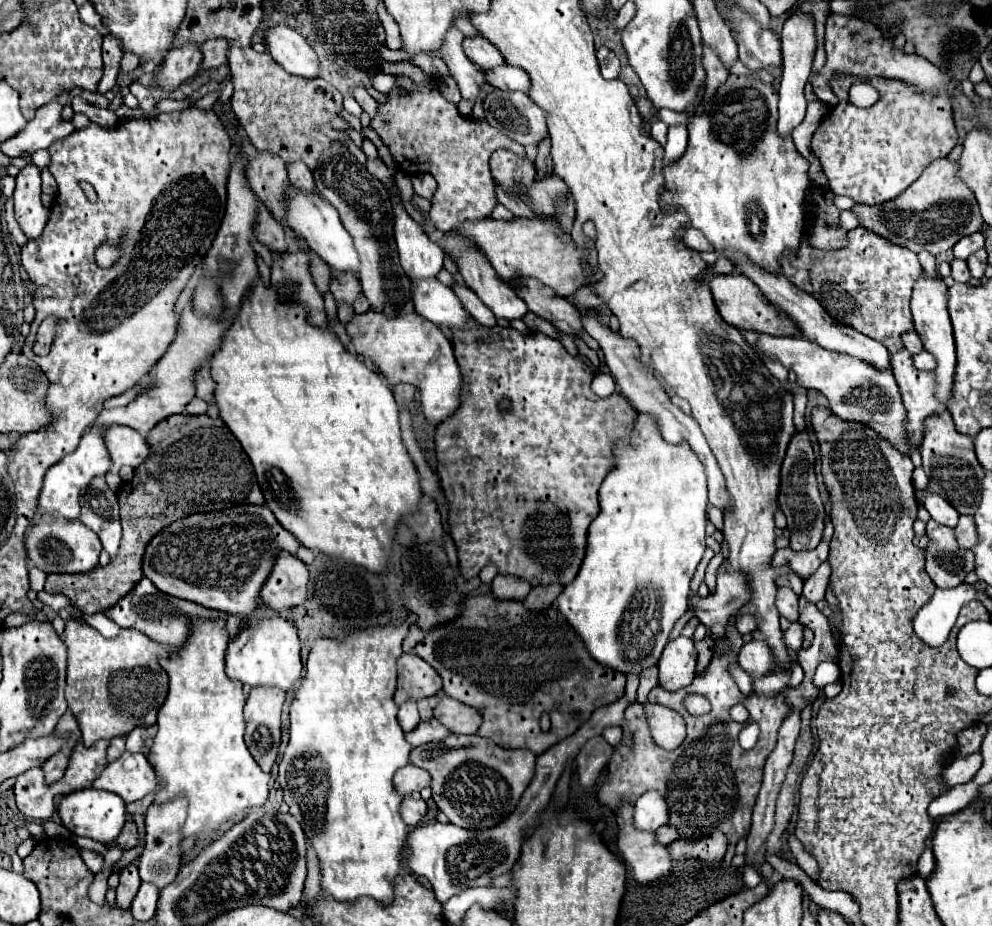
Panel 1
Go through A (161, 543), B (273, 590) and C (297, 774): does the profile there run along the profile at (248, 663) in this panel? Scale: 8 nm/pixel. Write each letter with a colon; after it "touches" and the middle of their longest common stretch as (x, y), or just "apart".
A: touches (253, 609)
B: touches (272, 609)
C: touches (302, 675)

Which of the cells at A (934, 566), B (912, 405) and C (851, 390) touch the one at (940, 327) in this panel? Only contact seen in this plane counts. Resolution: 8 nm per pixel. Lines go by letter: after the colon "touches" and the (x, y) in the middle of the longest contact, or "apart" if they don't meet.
A: apart
B: touches (935, 390)
C: apart

